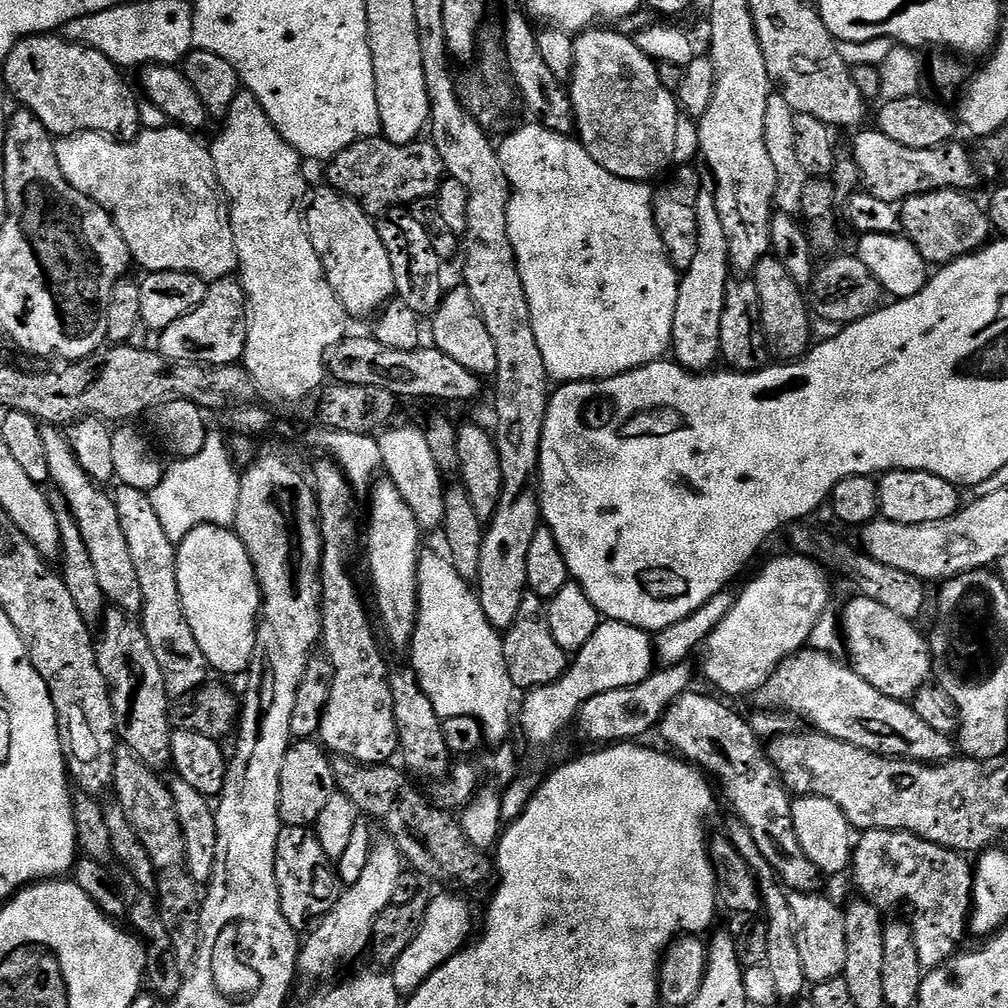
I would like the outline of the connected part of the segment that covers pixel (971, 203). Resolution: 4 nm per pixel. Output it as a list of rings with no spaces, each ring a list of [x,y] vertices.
[[[943,188],[911,196],[899,205],[903,235],[907,236],[929,265],[951,264],[958,258],[979,252],[993,239],[994,229],[987,211],[968,195],[967,191],[959,188]]]

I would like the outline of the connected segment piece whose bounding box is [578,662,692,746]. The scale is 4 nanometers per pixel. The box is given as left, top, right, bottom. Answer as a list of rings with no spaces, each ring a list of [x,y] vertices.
[[[691,663],[675,664],[672,668],[653,671],[638,686],[626,686],[610,690],[590,698],[580,708],[578,727],[588,740],[597,740],[597,745],[612,746],[617,742],[636,742],[648,731],[655,729],[664,712],[679,696],[689,691],[692,680]]]

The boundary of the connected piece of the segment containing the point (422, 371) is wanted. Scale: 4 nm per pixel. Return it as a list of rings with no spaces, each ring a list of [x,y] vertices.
[[[349,335],[330,352],[330,372],[341,384],[363,384],[369,390],[387,390],[393,397],[413,396],[420,400],[472,400],[480,392],[481,377],[442,354],[435,346],[394,350],[371,335]]]

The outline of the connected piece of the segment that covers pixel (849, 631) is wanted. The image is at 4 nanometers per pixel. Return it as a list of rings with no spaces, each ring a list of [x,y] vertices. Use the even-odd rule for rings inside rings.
[[[861,594],[856,598],[849,602],[844,620],[842,616],[842,644],[846,652],[848,648],[847,659],[851,667],[866,678],[874,690],[895,700],[911,701],[917,686],[927,685],[933,675],[932,649],[925,633],[923,636],[913,621],[899,617],[880,602]]]

